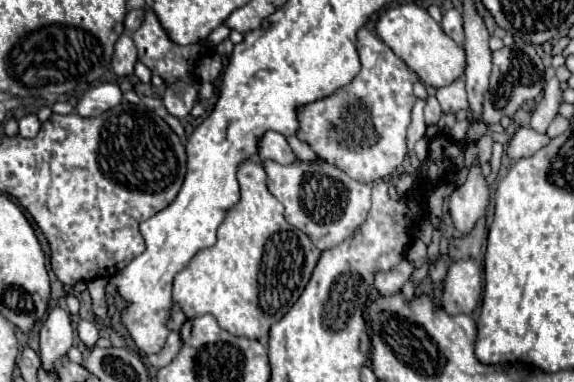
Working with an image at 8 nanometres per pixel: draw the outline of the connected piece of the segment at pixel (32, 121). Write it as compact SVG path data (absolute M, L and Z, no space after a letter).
M25 115L19 119L19 135L21 137L35 137L39 133L39 119L35 115Z

